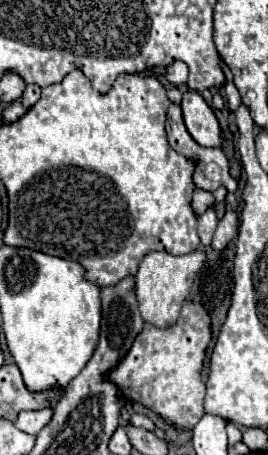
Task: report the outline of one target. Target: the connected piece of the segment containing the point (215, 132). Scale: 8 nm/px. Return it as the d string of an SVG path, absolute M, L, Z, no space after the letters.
M193 90L185 92L183 100L181 100L181 108L183 108L185 126L197 144L201 144L205 148L221 146L219 122L215 118L213 110L207 106L207 102L197 92L193 92Z

